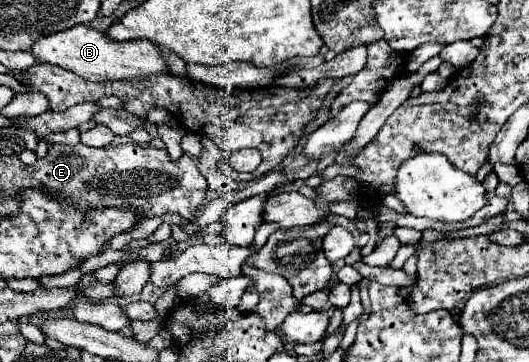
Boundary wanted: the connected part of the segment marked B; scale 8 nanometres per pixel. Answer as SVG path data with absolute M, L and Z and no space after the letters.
M85 24L73 26L73 28L63 30L63 32L53 32L53 34L47 34L47 36L39 36L35 40L35 44L31 44L29 50L37 58L37 62L61 66L61 68L65 68L69 72L75 72L77 76L81 76L85 80L91 80L91 82L125 80L125 78L169 72L159 48L153 42L149 42L149 40L113 42L113 40L107 40L103 32L87 28Z

